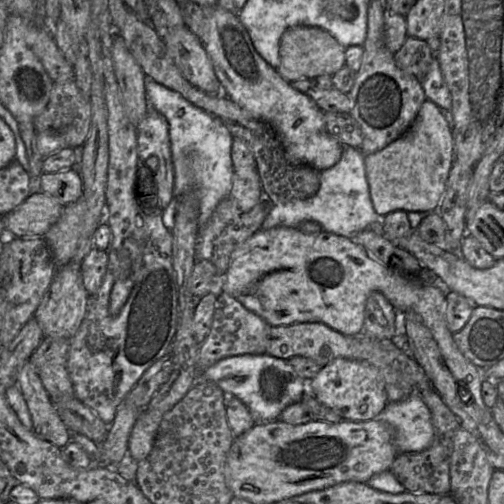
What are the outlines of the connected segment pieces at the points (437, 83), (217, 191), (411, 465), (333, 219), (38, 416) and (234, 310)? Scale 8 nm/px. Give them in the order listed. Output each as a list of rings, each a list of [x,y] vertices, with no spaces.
[[[431,37],[427,39],[426,42],[431,50],[431,64],[422,81],[425,96],[427,99],[433,101],[440,109],[444,108],[451,111],[451,94],[444,81],[438,61],[440,38]]]
[[[146,75],[144,87],[149,108],[160,113],[168,123],[174,173],[174,201],[187,193],[193,193],[197,197],[200,230],[208,222],[217,205],[229,196],[234,177],[231,159],[233,138],[218,119],[194,106],[178,92]]]
[[[430,385],[418,391],[430,410],[434,426],[434,439],[431,446],[420,452],[401,452],[391,465],[391,472],[405,487],[414,493],[449,494],[450,492],[450,458],[453,451],[453,437],[461,422],[450,410],[440,395]]]
[[[344,146],[341,158],[333,167],[320,172],[320,187],[318,192],[305,200],[294,200],[283,204],[271,205],[261,229],[268,230],[275,227],[298,228],[304,221],[315,221],[322,227],[322,231],[346,238],[353,238],[359,232],[372,228],[380,223],[380,218],[375,212],[369,191],[365,171],[365,156],[357,148]]]
[[[29,360],[20,370],[18,385],[31,414],[32,431],[60,449],[64,448],[71,441],[73,433],[61,420],[42,384],[38,370]]]
[[[218,292],[210,331],[200,344],[196,359],[199,373],[221,359],[242,354],[261,355],[266,353],[266,340],[270,325],[258,315],[247,310],[240,302],[224,292]]]

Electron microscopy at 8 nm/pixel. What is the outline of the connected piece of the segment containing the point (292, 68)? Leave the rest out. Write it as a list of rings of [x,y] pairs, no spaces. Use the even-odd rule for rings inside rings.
[[[297,26],[284,31],[280,39],[280,64],[277,72],[286,82],[321,75],[334,75],[345,65],[345,49],[329,32],[318,27]]]

